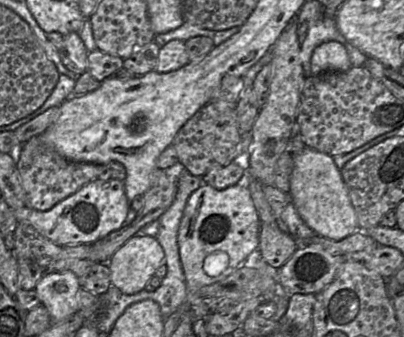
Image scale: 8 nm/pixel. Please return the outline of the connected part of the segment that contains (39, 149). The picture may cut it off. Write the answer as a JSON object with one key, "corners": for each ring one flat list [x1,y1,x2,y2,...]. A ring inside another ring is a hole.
{"corners":[[41,134,22,144,16,165,25,193,26,206,38,211,51,209,89,182,109,179,125,181,126,179,126,168,120,162,98,164,70,161,44,143]]}

